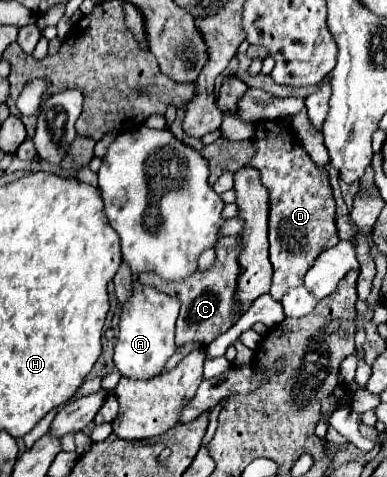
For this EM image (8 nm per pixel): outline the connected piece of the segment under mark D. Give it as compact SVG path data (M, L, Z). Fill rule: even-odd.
M266 120L256 124L256 154L248 162L262 174L264 186L270 190L270 262L274 266L274 282L270 296L282 300L290 288L304 284L304 274L316 262L322 250L338 244L336 202L326 168L318 168L314 160L296 142L290 124L282 120Z

